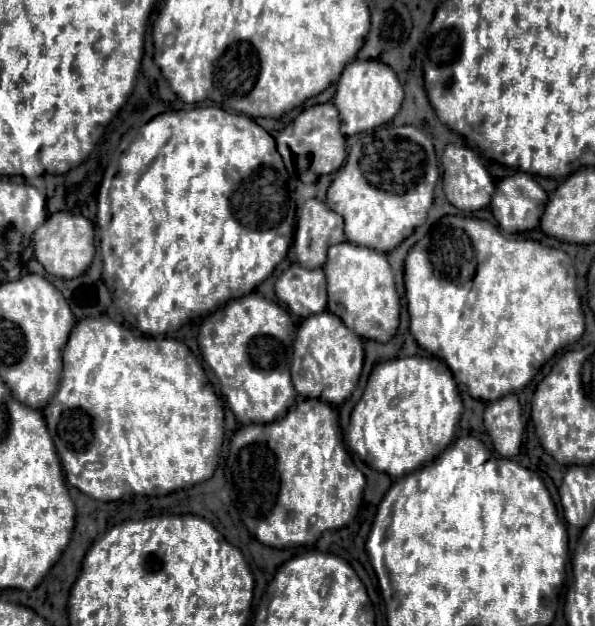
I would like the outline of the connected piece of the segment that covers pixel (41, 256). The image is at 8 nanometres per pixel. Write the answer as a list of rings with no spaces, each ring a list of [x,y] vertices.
[[[54,213],[46,219],[44,225],[40,225],[34,231],[34,255],[38,259],[38,263],[54,277],[62,277],[62,279],[74,279],[80,277],[88,265],[94,259],[94,227],[92,223],[82,217],[82,215],[74,215],[74,213]]]

